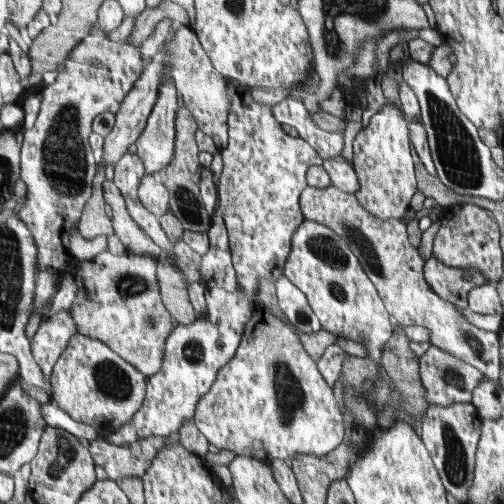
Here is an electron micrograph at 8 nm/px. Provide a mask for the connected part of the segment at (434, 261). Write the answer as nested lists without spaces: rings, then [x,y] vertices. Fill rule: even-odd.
[[[434,254],[424,264],[424,279],[434,293],[455,304],[460,310],[468,308],[468,292],[476,286],[488,283],[484,274],[474,268],[450,268],[442,264]]]

